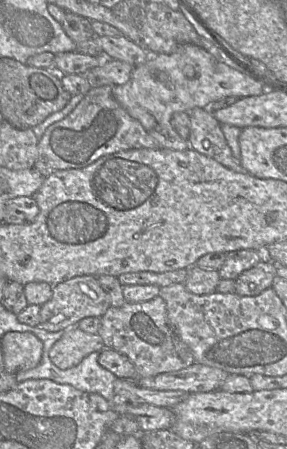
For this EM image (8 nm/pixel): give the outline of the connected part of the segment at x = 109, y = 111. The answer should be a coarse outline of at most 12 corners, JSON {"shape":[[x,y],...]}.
{"shape":[[91,88],[47,128],[34,169],[46,178],[120,151],[159,148],[117,102]]}

